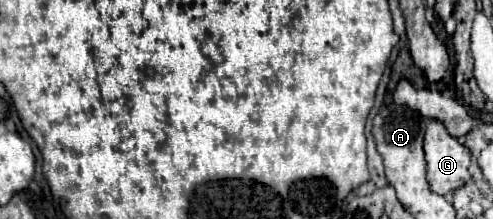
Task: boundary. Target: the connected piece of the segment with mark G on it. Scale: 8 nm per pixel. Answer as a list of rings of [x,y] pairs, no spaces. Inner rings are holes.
[[[429,122],[423,148],[427,160],[427,180],[435,194],[449,194],[471,180],[469,148],[453,138],[443,122]]]

